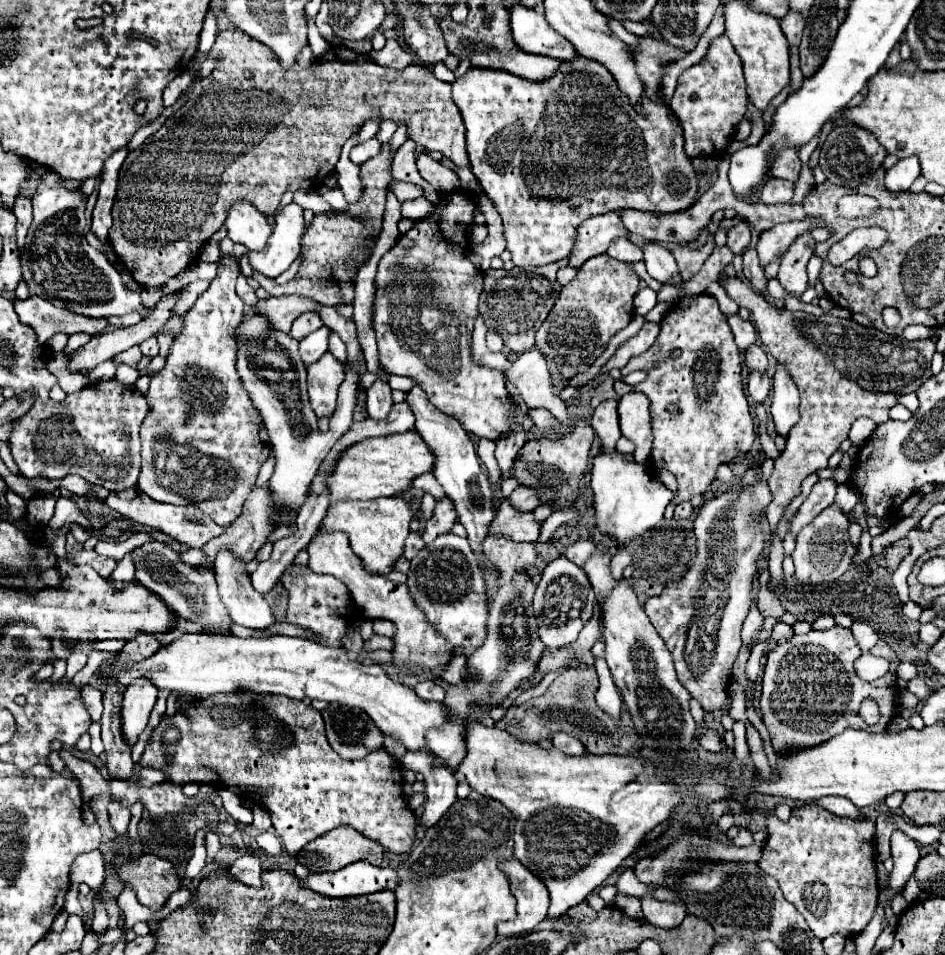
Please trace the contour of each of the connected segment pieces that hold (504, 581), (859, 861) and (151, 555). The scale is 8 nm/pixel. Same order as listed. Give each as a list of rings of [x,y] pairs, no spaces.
[[[484,538],[482,554],[498,572],[498,586],[508,586],[514,576],[532,568],[538,560],[534,542],[512,542],[508,538]]]
[[[814,804],[796,806],[788,822],[780,822],[770,810],[762,810],[768,828],[768,840],[762,848],[762,858],[758,866],[772,878],[778,880],[784,898],[792,902],[798,912],[806,918],[810,930],[818,938],[828,938],[830,934],[842,934],[844,938],[858,936],[866,924],[872,920],[874,908],[878,904],[878,878],[876,878],[876,858],[874,858],[874,824],[870,818],[852,820],[836,816]]]
[[[150,540],[140,548],[134,548],[130,552],[134,564],[136,564],[136,580],[164,598],[168,606],[172,606],[184,620],[190,622],[200,622],[204,632],[208,632],[212,626],[220,626],[220,634],[230,634],[230,618],[228,612],[224,610],[220,596],[218,596],[218,586],[214,580],[214,572],[204,568],[204,566],[190,566],[182,562],[182,556],[178,550],[172,550],[168,544]]]

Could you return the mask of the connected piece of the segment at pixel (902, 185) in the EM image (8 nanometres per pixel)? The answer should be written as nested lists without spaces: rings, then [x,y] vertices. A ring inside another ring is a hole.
[[[904,158],[898,160],[888,172],[886,172],[886,190],[890,192],[906,192],[910,190],[912,182],[920,176],[920,162],[916,158]]]

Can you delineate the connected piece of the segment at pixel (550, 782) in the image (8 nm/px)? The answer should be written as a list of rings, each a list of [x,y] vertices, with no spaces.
[[[468,722],[464,744],[466,756],[454,770],[454,778],[458,782],[468,782],[482,796],[496,798],[512,810],[518,820],[514,832],[514,856],[546,884],[552,900],[548,910],[550,918],[562,916],[572,906],[584,902],[586,896],[640,846],[642,838],[662,824],[676,804],[684,802],[688,792],[666,772],[654,770],[652,764],[634,754],[594,756],[584,752],[582,756],[566,756],[556,748],[544,750],[538,744],[522,742],[504,730],[488,728],[480,722]]]

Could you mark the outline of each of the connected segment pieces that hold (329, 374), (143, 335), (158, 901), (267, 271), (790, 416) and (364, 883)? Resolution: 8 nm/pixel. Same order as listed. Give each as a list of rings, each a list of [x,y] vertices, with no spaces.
[[[326,352],[318,362],[308,366],[308,396],[316,416],[330,416],[336,408],[338,388],[346,376],[344,364]]]
[[[180,292],[164,294],[164,296],[160,298],[160,302],[158,302],[158,304],[150,310],[150,314],[148,314],[146,318],[142,318],[138,324],[128,326],[128,328],[116,328],[116,330],[110,330],[110,332],[104,332],[104,334],[92,336],[92,340],[90,340],[88,344],[80,346],[76,352],[72,352],[72,354],[70,354],[68,368],[70,368],[70,370],[76,370],[76,372],[82,372],[82,370],[92,370],[92,368],[94,368],[94,366],[98,366],[100,362],[110,360],[112,356],[116,356],[116,354],[124,352],[124,350],[128,350],[128,348],[132,348],[132,346],[136,346],[136,344],[144,342],[146,338],[154,336],[154,334],[160,330],[160,326],[164,326],[164,324],[168,322],[168,318],[174,314],[174,310],[172,310],[172,308],[176,306],[176,302],[178,302],[178,300],[180,300]]]
[[[144,854],[140,858],[130,856],[120,866],[119,877],[135,889],[138,900],[144,906],[154,910],[158,910],[180,886],[176,866],[154,854]]]
[[[296,202],[284,206],[274,218],[274,230],[268,238],[268,244],[260,252],[248,252],[252,270],[276,278],[298,258],[300,238],[306,230],[304,208]]]
[[[776,364],[776,374],[772,378],[772,390],[774,392],[772,392],[770,414],[774,418],[776,432],[782,436],[788,436],[790,426],[794,426],[796,418],[800,418],[798,414],[800,396],[798,396],[798,386],[792,380],[784,364]]]
[[[356,862],[346,866],[344,870],[310,874],[308,878],[300,878],[302,886],[332,898],[346,896],[362,896],[380,890],[396,888],[396,870],[394,868],[376,868],[370,862]]]

